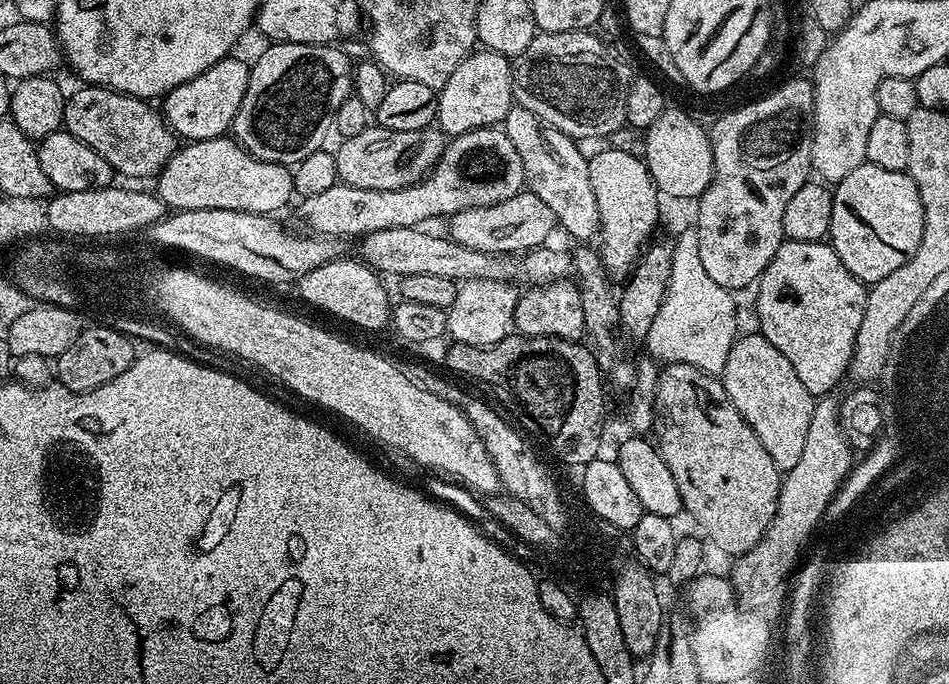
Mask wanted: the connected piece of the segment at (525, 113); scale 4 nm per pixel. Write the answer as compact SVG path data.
M519 106L508 111L502 127L506 138L514 142L518 158L522 158L527 191L533 192L542 198L542 202L546 202L546 206L550 206L557 225L565 228L573 236L573 241L595 241L600 234L598 202L594 198L594 186L590 186L589 157L580 153L581 145L562 130L538 118L538 114L530 114L530 110Z

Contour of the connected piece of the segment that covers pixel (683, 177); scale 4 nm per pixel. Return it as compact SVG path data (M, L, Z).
M665 107L658 118L645 131L646 152L643 157L644 165L647 166L649 174L652 175L653 182L656 183L657 192L668 196L672 200L692 200L697 198L707 190L714 175L714 158L712 157L712 142L709 133L691 116L688 112L683 112L680 108Z

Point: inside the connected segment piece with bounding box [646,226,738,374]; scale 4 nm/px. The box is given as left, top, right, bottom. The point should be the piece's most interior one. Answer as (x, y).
(696, 325)

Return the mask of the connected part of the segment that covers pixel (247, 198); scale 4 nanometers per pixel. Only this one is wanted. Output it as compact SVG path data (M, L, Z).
M227 135L193 140L177 147L170 162L155 177L154 184L154 191L165 209L182 212L213 208L276 214L294 196L292 174L285 165L254 158Z

